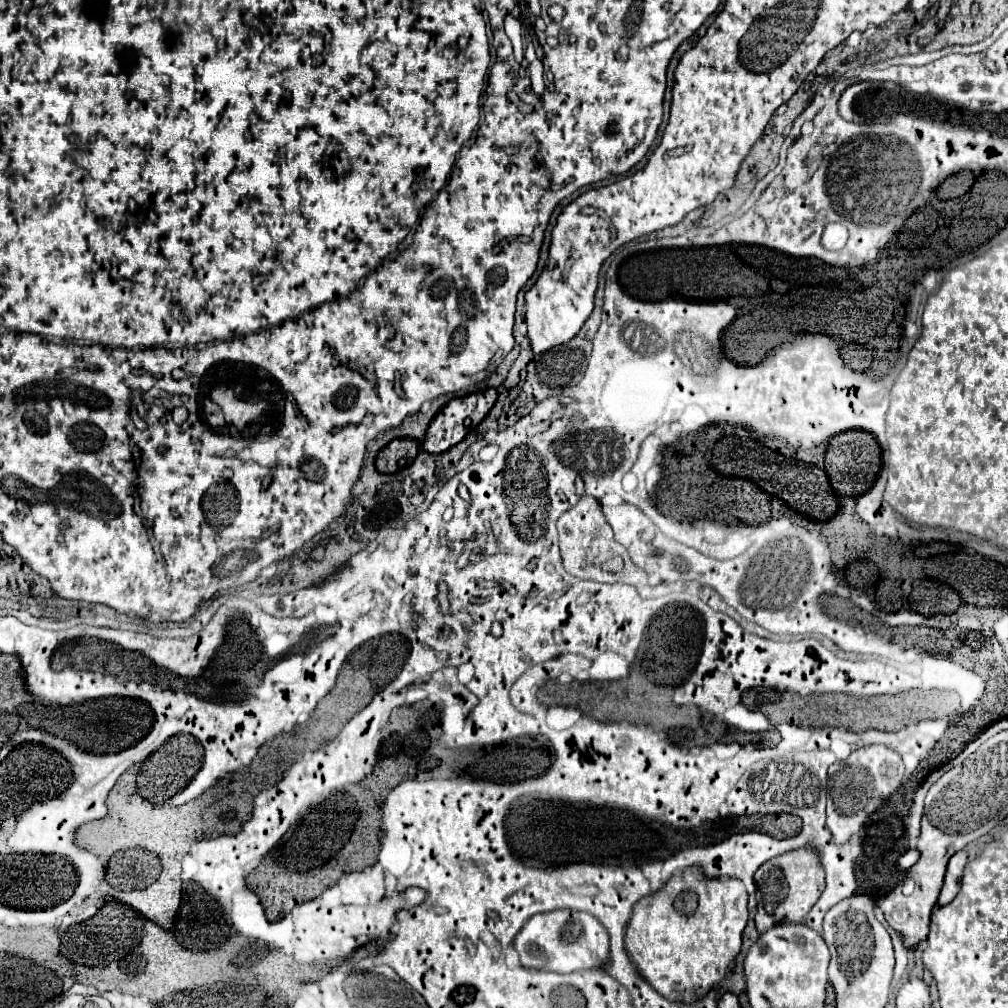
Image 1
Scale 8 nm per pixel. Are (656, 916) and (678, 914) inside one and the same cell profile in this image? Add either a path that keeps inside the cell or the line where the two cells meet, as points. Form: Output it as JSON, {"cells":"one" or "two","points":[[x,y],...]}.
{"cells":"one","points":[[673,913]]}

